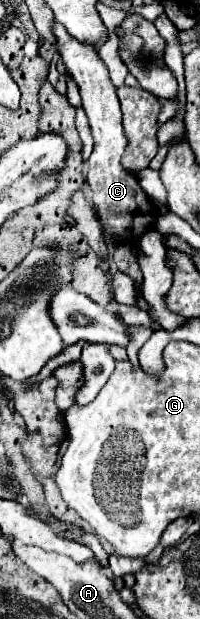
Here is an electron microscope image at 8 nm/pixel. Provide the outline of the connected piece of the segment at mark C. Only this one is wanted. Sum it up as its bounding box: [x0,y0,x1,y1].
[53,23,157,251]

